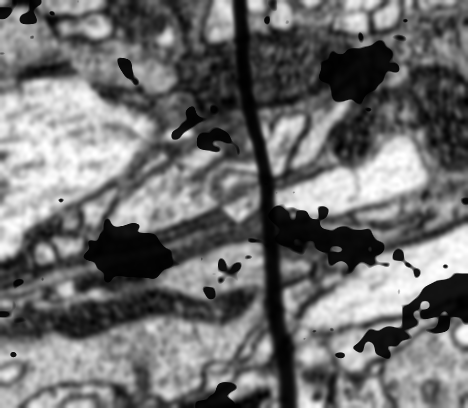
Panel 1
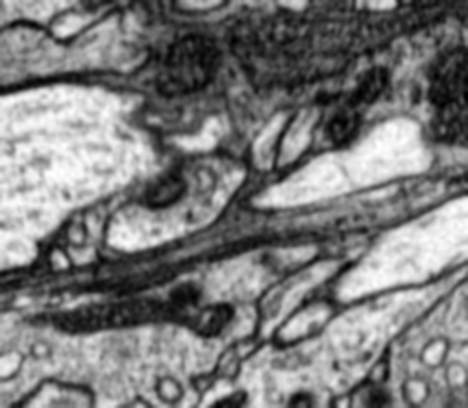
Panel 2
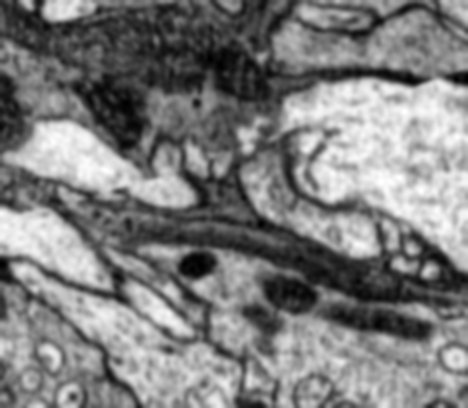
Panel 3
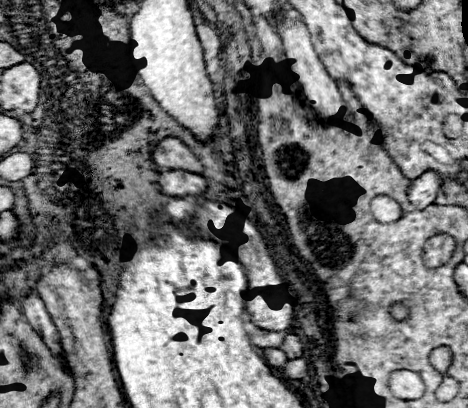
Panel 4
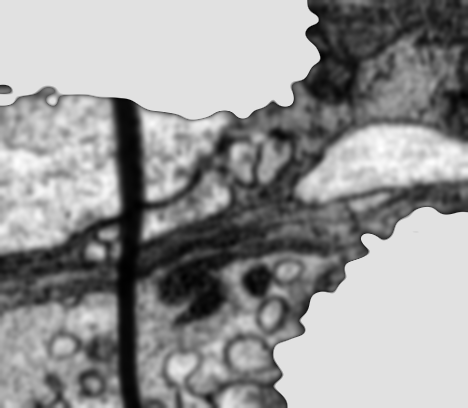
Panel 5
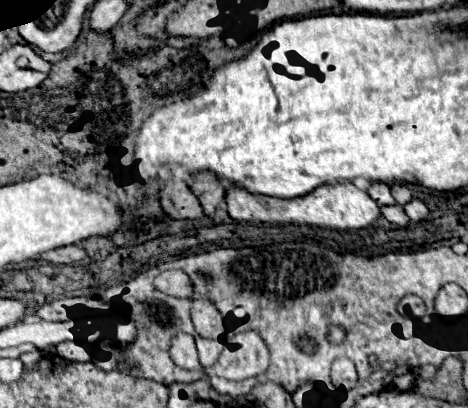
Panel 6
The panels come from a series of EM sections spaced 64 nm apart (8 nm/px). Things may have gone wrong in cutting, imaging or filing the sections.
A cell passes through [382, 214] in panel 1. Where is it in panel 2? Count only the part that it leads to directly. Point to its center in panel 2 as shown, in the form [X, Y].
[376, 195]

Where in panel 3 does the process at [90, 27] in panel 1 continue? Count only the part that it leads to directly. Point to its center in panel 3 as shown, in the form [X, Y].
[332, 18]

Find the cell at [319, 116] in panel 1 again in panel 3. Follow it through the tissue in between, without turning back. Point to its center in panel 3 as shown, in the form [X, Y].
[168, 163]

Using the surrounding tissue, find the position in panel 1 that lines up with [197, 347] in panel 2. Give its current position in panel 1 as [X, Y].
[216, 337]

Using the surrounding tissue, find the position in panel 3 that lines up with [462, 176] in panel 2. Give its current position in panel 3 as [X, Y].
[3, 178]

